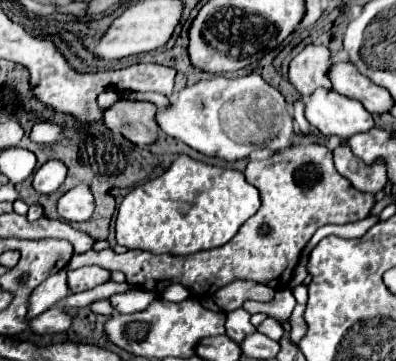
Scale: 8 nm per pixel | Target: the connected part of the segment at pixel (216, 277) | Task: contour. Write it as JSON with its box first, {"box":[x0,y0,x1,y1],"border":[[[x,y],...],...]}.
{"box":[67,143,375,297],"border":[[[321,143],[295,145],[281,151],[281,157],[273,155],[265,161],[249,161],[245,167],[245,179],[259,189],[261,209],[241,225],[241,233],[221,249],[209,249],[209,253],[193,253],[189,257],[165,257],[149,251],[127,251],[117,255],[113,249],[87,251],[73,255],[67,271],[83,265],[99,265],[109,271],[123,271],[129,283],[141,285],[145,291],[157,295],[165,285],[181,283],[193,297],[211,297],[215,287],[223,287],[235,279],[251,279],[269,287],[285,287],[293,275],[299,255],[315,229],[321,225],[345,225],[365,219],[375,205],[371,193],[357,191],[345,177],[333,167],[333,153]]]}

